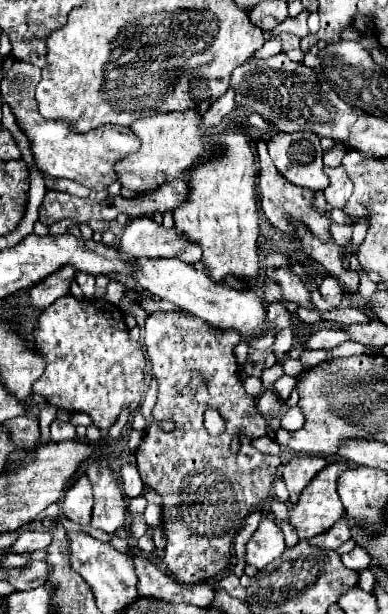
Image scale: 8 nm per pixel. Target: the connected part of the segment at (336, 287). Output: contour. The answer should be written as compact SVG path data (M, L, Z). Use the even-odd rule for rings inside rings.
M325 277L323 283L319 285L319 291L321 291L323 299L329 301L333 307L339 307L345 297L345 289L341 287L341 283L335 277Z

